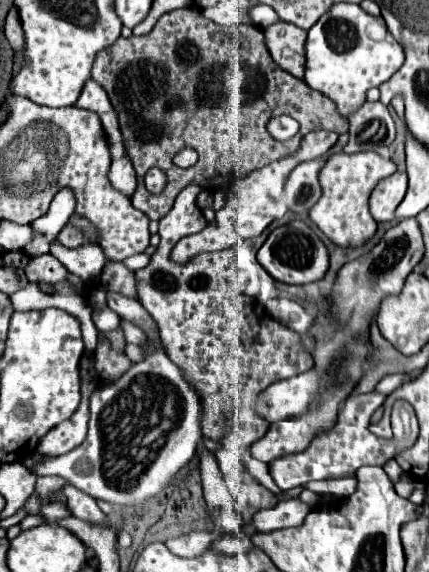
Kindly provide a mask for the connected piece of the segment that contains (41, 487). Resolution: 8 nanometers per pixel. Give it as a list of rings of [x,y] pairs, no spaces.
[[[42,476],[36,480],[36,496],[44,502],[60,502],[66,506],[66,496],[60,492],[68,482],[58,476]]]

